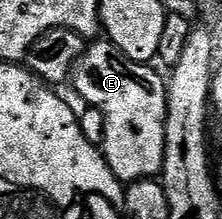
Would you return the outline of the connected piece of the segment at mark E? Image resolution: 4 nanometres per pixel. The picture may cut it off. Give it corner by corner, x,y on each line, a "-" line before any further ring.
102,42
84,51
83,57
75,64
70,83
84,105
101,110
105,118
105,134
101,151
107,158
107,165
113,174
124,182
150,180
158,177
163,170
165,158
165,122
167,121
167,80
154,72
151,64
138,64
129,59
116,44

